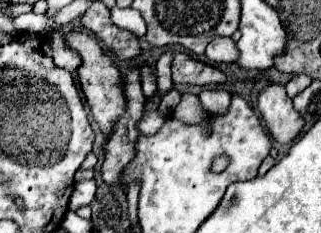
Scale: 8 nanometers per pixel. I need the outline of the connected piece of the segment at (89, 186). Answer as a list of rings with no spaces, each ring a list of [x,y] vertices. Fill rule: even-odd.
[[[81,181],[81,183],[75,183],[75,189],[73,189],[73,195],[71,195],[71,201],[69,201],[69,209],[71,211],[77,211],[79,207],[83,205],[89,205],[95,197],[95,181]]]

